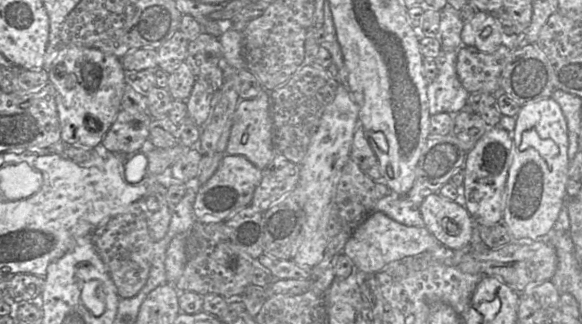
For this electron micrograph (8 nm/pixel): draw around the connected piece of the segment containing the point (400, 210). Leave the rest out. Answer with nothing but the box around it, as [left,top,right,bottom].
[374,179,428,227]

